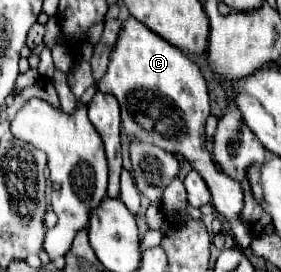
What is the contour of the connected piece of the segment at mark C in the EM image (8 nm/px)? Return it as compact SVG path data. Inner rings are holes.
M129 16L127 20L123 20L123 28L119 32L119 40L115 42L115 46L111 50L109 68L107 68L105 76L101 80L97 80L95 84L97 84L97 90L113 94L119 100L121 114L123 114L121 116L123 128L127 130L127 134L131 138L135 136L135 138L139 138L143 142L151 142L151 144L167 150L167 152L173 152L173 154L179 152L193 166L193 170L197 170L201 174L201 178L207 182L207 186L211 190L211 198L213 198L215 210L229 224L229 234L235 240L235 248L239 248L241 252L249 250L251 234L247 232L247 228L239 220L239 212L243 210L243 188L241 188L241 182L225 176L223 172L217 172L213 156L211 156L211 152L207 152L207 146L205 146L205 120L209 116L209 96L207 96L207 84L205 84L197 64L191 62L189 56L185 56L179 48L171 46L169 42L159 38L155 32L147 30L147 26L143 26L139 20Z

